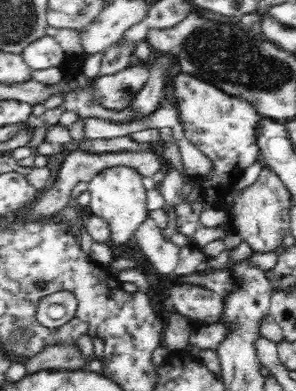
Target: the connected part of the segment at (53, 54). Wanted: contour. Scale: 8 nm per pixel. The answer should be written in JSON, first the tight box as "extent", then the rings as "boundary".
{"extent":[22,35,67,69],"boundary":[[[47,35],[27,47],[22,54],[25,63],[31,69],[49,69],[49,67],[62,67],[67,55],[59,43]]]}

